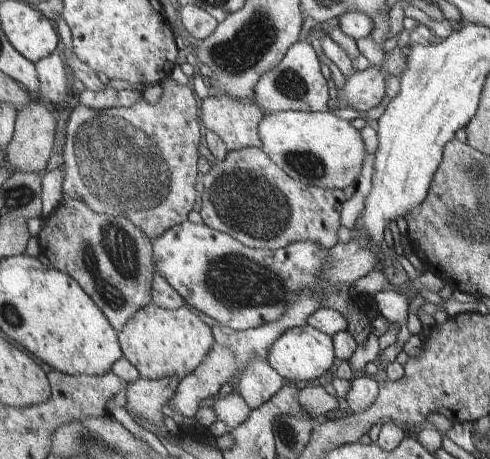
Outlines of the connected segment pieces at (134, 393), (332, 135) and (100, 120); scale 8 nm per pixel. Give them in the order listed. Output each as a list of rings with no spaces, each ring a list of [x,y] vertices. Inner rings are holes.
[[[172,376],[160,378],[159,380],[153,379],[141,379],[138,383],[127,387],[127,396],[129,402],[129,412],[133,411],[141,415],[141,417],[146,418],[148,422],[151,422],[157,426],[161,427],[161,431],[166,431],[168,436],[172,433],[168,432],[163,425],[163,406],[168,405],[171,400],[176,396],[176,392],[180,388],[182,383],[182,378],[180,376]]]
[[[281,111],[266,113],[260,122],[262,149],[289,176],[306,185],[328,189],[354,186],[367,156],[365,140],[351,122],[327,111]]]
[[[169,77],[161,84],[162,94],[160,99],[155,104],[147,102],[142,98],[137,105],[132,107],[119,107],[111,109],[92,109],[90,106],[83,103],[75,103],[72,113],[67,120],[67,135],[66,141],[63,146],[64,158],[62,164],[62,172],[64,178],[62,180],[63,195],[69,195],[71,198],[85,201],[89,208],[99,212],[115,212],[125,214],[131,219],[146,235],[149,235],[152,240],[163,236],[167,230],[172,229],[175,225],[180,225],[182,222],[187,221],[189,212],[195,208],[195,198],[197,198],[197,182],[202,179],[199,175],[199,144],[201,144],[201,126],[197,125],[197,98],[192,89],[192,85],[179,84],[173,78]]]

